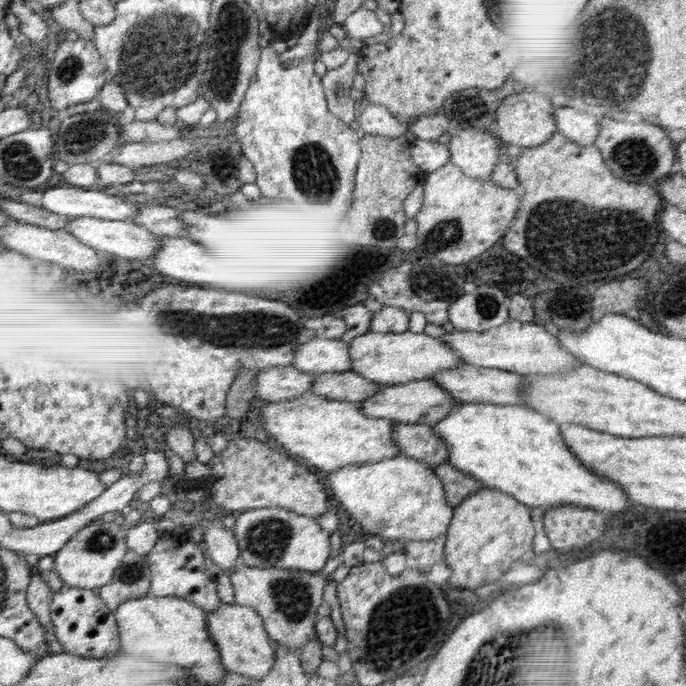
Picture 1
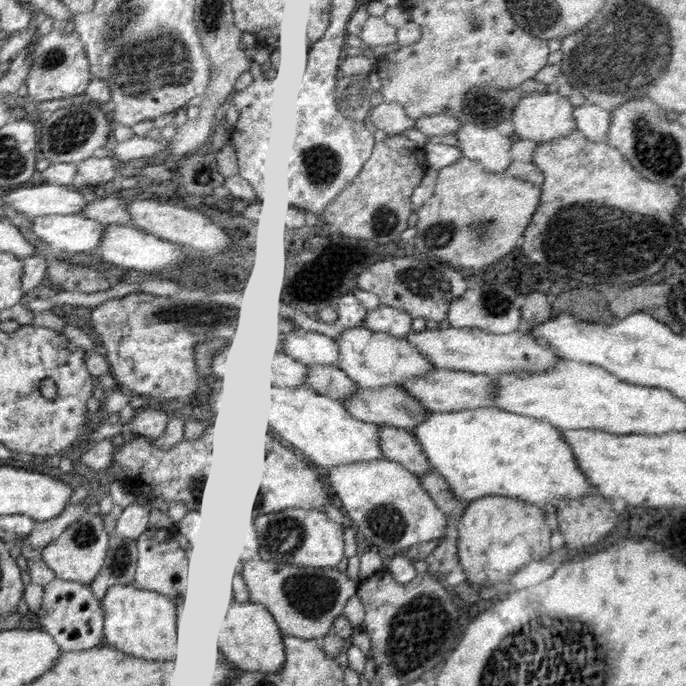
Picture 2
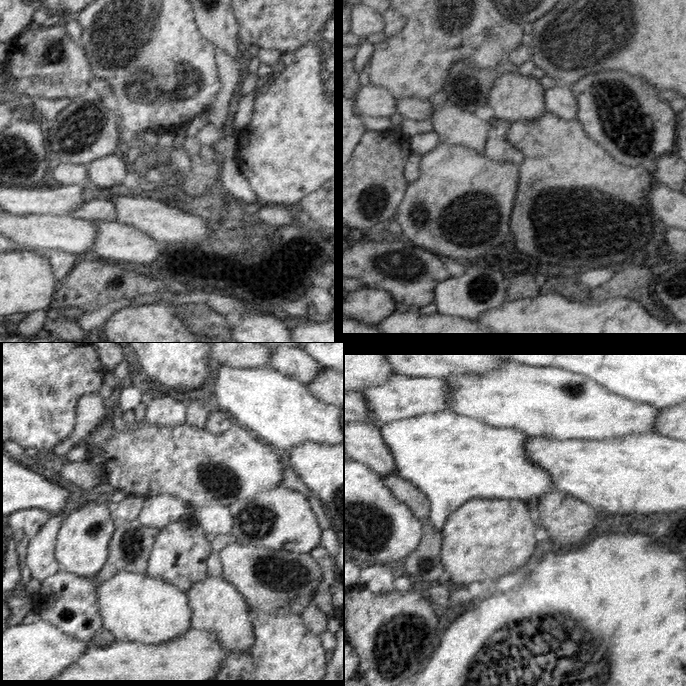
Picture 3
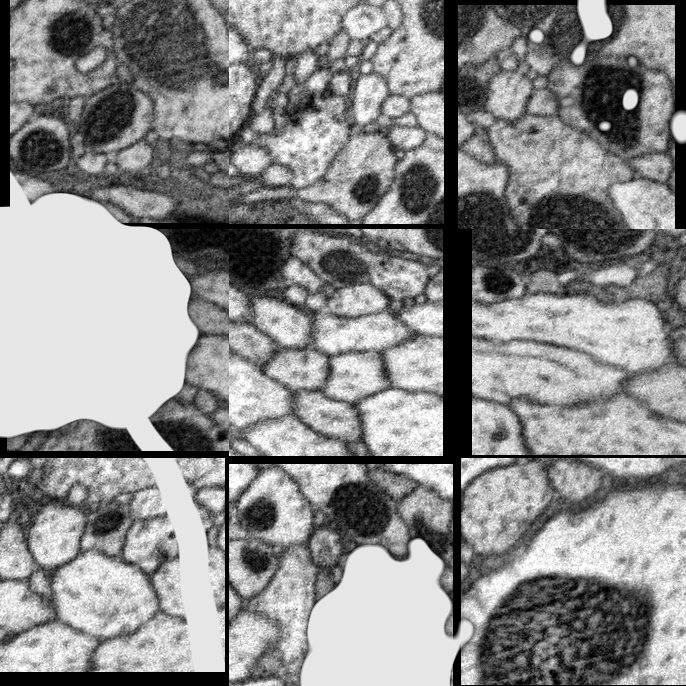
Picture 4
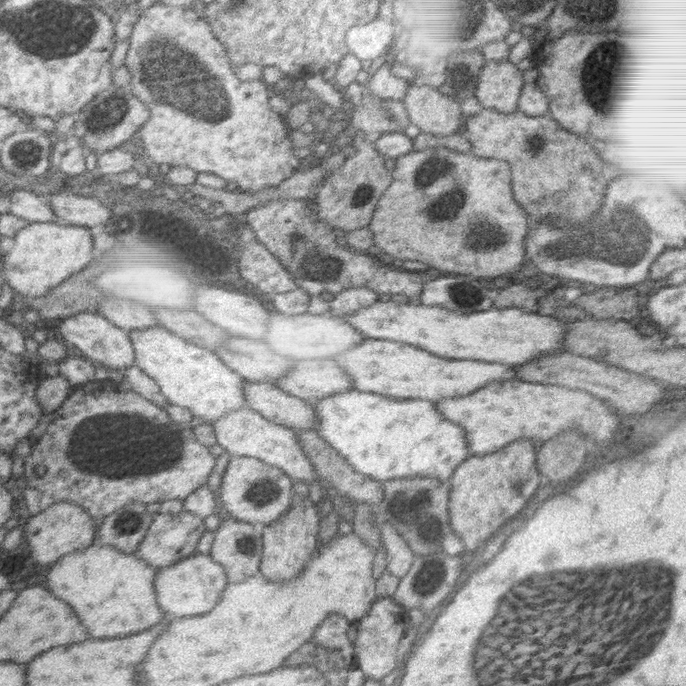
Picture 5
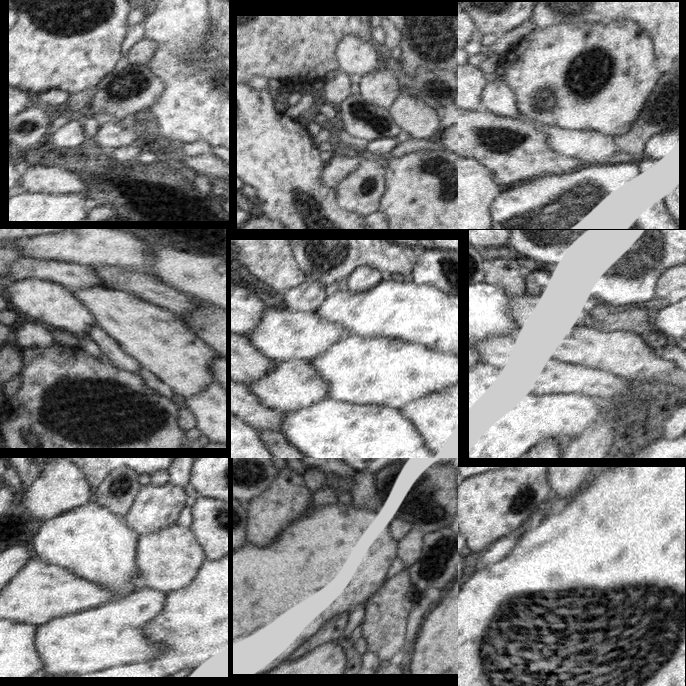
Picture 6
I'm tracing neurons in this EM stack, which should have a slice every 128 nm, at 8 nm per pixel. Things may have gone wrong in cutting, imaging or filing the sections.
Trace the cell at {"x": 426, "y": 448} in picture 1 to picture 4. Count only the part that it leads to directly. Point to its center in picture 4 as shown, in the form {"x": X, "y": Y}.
{"x": 337, "y": 418}

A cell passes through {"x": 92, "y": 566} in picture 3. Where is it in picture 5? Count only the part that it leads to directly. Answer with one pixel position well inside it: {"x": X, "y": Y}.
{"x": 63, "y": 529}

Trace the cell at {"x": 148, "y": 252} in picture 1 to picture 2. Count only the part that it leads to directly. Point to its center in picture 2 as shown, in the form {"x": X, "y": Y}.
{"x": 65, "y": 232}

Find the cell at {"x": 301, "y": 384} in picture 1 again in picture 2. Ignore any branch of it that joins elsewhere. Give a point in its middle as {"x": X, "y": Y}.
{"x": 276, "y": 369}

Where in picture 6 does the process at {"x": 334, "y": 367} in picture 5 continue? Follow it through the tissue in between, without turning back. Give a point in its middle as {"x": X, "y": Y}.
{"x": 292, "y": 385}

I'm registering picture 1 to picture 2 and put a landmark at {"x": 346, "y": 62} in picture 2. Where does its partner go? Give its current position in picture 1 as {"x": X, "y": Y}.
{"x": 331, "y": 56}

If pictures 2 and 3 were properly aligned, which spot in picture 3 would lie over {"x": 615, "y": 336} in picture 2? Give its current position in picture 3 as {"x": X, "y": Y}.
{"x": 603, "y": 323}

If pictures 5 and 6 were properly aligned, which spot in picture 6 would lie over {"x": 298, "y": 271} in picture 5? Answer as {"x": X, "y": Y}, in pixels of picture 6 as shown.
{"x": 316, "y": 262}

